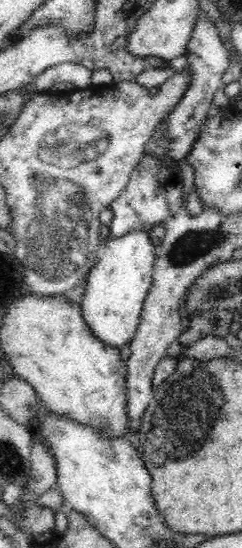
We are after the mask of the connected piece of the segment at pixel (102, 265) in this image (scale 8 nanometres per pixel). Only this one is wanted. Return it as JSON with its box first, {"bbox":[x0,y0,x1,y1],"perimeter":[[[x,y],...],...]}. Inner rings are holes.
{"bbox":[80,229,157,348],"perimeter":[[[133,229],[123,237],[107,242],[87,275],[80,303],[83,320],[93,335],[105,345],[117,348],[130,345],[139,328],[143,301],[151,289],[156,263],[157,247],[149,234],[144,229]]]}

